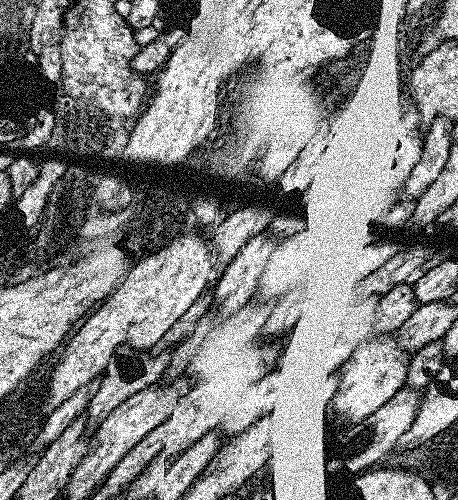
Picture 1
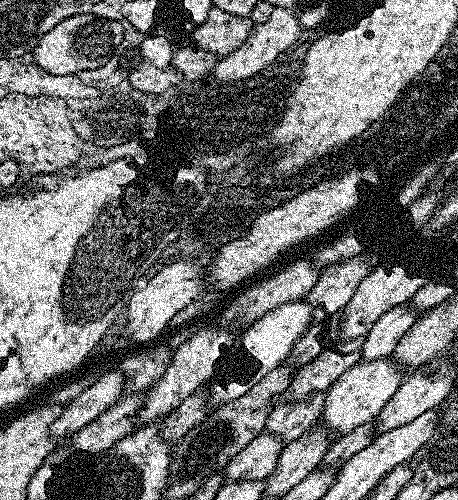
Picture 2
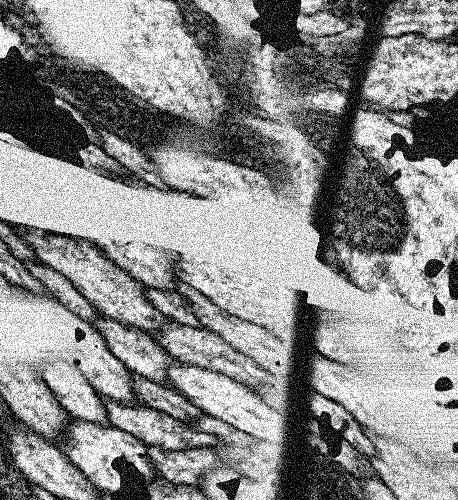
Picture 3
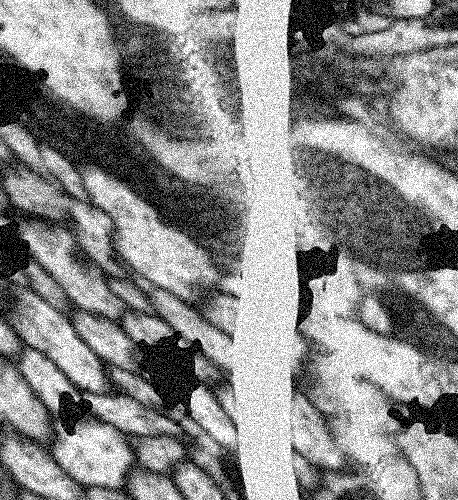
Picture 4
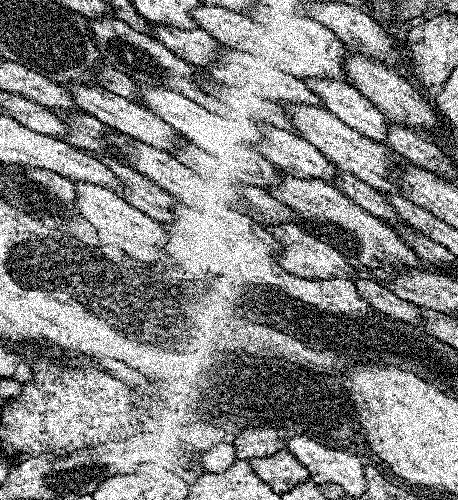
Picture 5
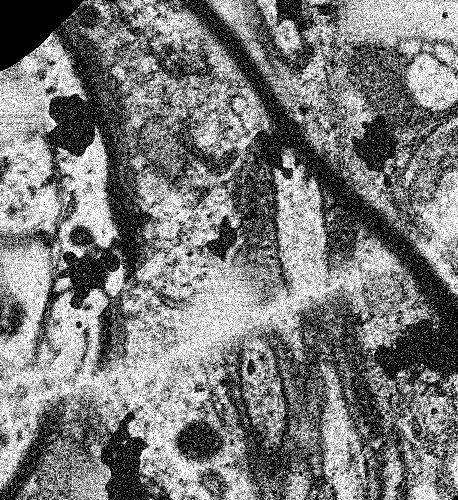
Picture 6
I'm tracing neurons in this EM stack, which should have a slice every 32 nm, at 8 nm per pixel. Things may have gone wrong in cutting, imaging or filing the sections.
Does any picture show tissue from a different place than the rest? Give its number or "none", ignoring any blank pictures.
6

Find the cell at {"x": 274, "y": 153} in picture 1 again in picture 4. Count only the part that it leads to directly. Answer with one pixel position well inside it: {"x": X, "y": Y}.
{"x": 371, "y": 312}

